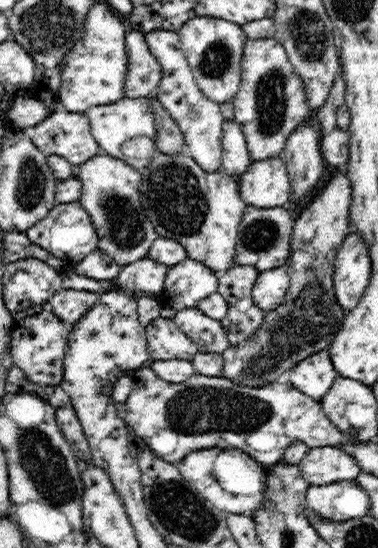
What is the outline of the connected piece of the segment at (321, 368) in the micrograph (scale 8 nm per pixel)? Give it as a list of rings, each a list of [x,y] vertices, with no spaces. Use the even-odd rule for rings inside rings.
[[[326,348],[306,357],[292,368],[290,382],[301,393],[319,401],[331,389],[337,377],[338,373]]]

